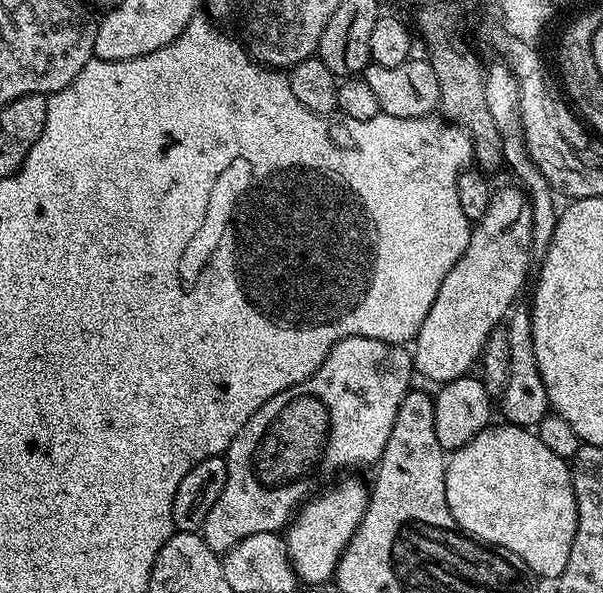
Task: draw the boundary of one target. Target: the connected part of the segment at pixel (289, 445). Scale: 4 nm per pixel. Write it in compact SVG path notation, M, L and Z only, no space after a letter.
M349 336L343 340L334 341L332 350L326 355L326 361L304 382L287 388L280 394L273 396L268 402L264 402L264 406L260 406L260 410L256 410L256 414L252 414L252 418L243 426L236 446L231 447L225 453L226 465L228 466L228 482L224 486L224 491L220 494L220 498L216 498L216 506L212 506L211 512L208 513L208 518L204 518L204 526L200 529L202 541L213 552L225 554L235 548L240 542L244 542L244 538L252 538L252 534L260 534L261 532L281 533L289 525L290 521L294 519L298 509L310 499L315 489L333 481L339 475L337 472L341 468L354 470L357 464L377 465L384 454L384 446L388 446L388 434L392 434L392 426L396 422L396 414L400 410L400 402L407 392L411 391L412 384L410 384L410 379L415 378L415 376L414 357L409 347L380 342L376 338L368 338L367 336Z

